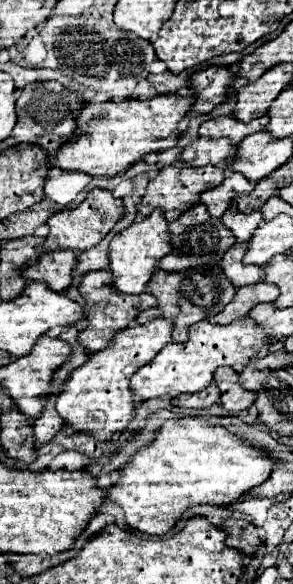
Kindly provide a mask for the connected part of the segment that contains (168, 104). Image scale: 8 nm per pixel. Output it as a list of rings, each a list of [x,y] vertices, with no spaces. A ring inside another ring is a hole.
[[[180,94],[154,96],[148,100],[86,104],[78,116],[78,130],[82,130],[78,134],[80,138],[64,144],[54,156],[50,156],[48,164],[90,176],[116,176],[126,172],[150,152],[176,148],[176,142],[182,136],[178,124],[190,114],[192,104],[194,96]]]

